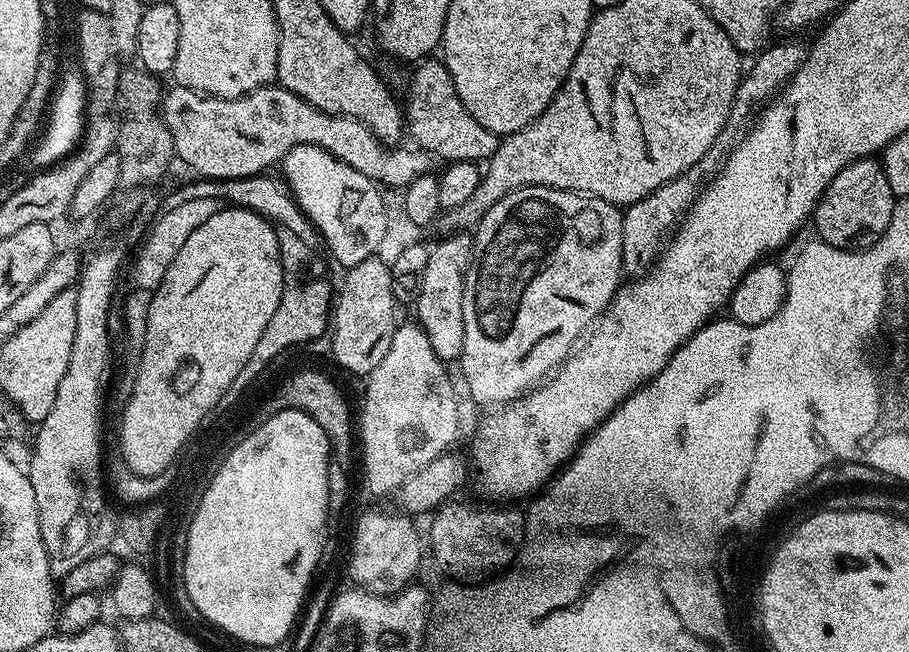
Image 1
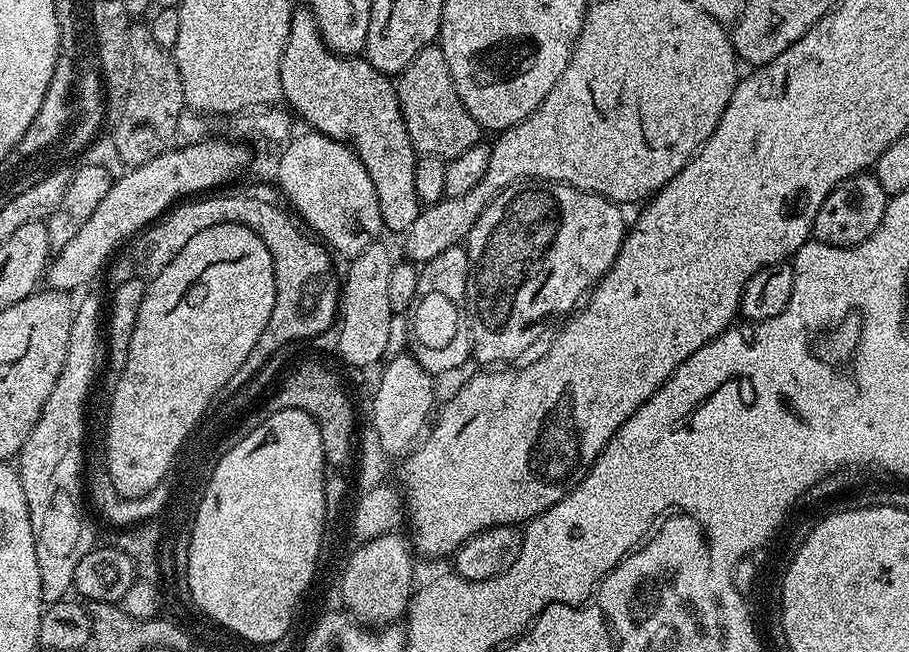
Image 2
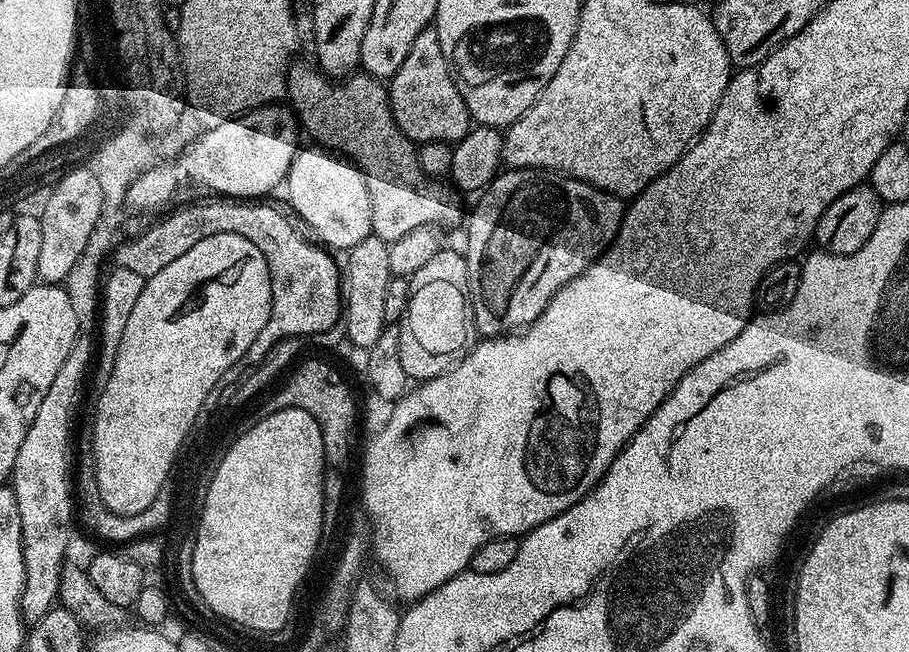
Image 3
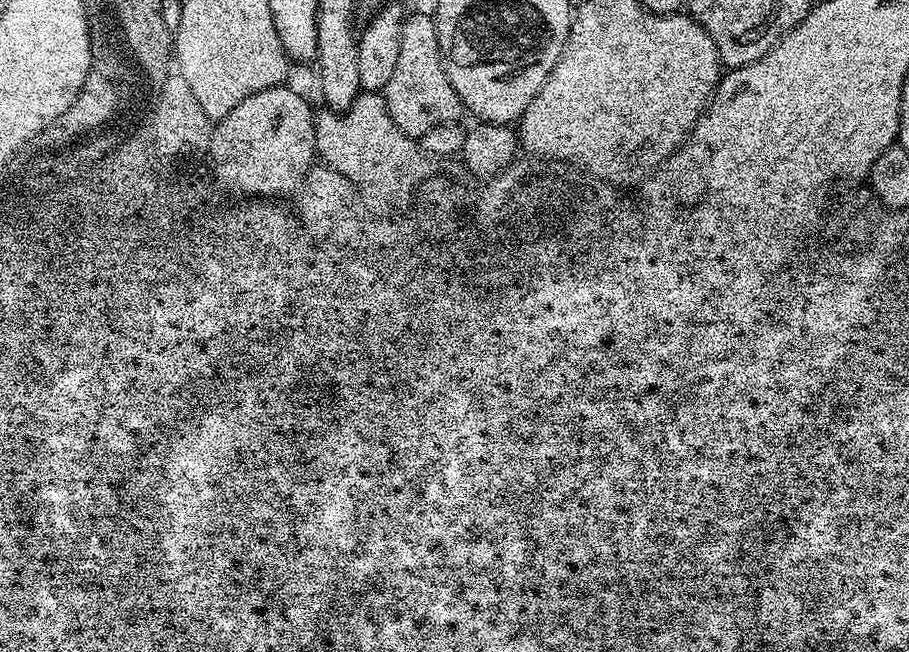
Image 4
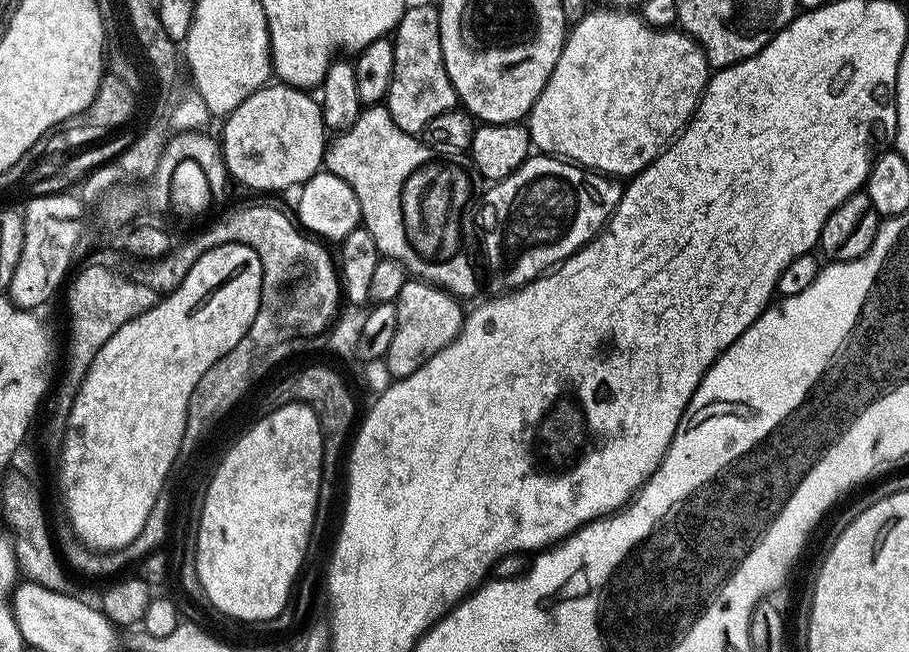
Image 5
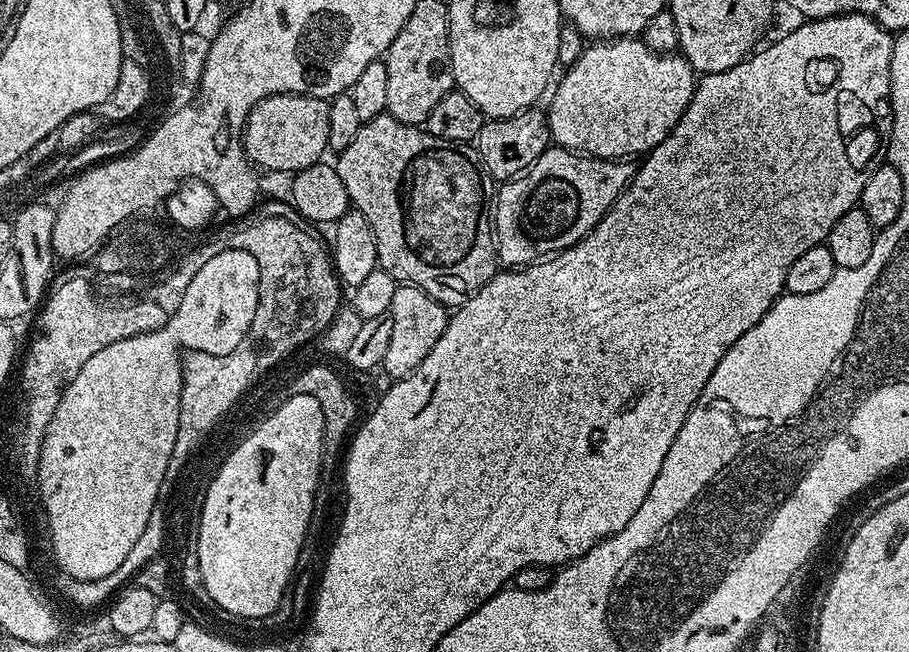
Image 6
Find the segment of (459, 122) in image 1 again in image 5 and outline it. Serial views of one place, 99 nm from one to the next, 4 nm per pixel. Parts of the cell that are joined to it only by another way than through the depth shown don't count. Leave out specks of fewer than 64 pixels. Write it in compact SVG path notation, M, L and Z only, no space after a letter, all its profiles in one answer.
M413 3L402 14L391 41L394 46L394 74L390 78L386 107L399 128L420 134L426 122L438 118L438 114L446 114L446 110L458 104L450 74L446 74L446 62L442 58L439 7L435 3Z

